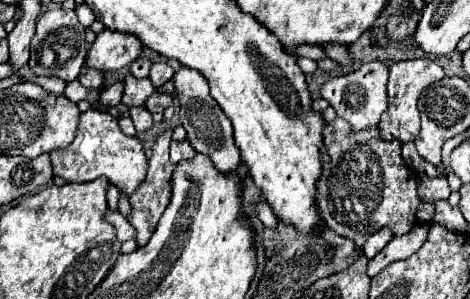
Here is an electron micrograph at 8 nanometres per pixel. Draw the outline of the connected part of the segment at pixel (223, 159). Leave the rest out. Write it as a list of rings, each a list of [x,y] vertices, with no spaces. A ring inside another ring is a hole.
[[[181,67],[175,73],[175,89],[177,89],[177,97],[179,97],[179,117],[181,117],[181,125],[187,131],[187,139],[191,143],[191,147],[209,157],[215,165],[215,169],[219,173],[231,173],[241,165],[241,151],[233,141],[233,127],[231,121],[227,119],[227,115],[221,111],[221,107],[215,103],[215,99],[209,95],[209,83],[207,79],[203,79],[203,75],[195,69],[187,69]]]

